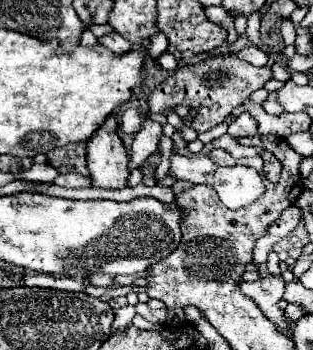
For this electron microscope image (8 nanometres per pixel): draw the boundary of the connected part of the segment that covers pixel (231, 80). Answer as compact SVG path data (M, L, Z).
M225 52L217 56L209 56L207 60L199 64L187 64L177 68L169 78L165 78L155 90L149 94L147 104L151 112L169 114L175 106L187 106L197 110L197 116L191 120L191 128L195 132L207 132L213 126L227 120L231 110L239 104L243 104L251 92L265 86L267 80L273 78L273 72L269 66L253 66L249 62L243 62L235 52Z

